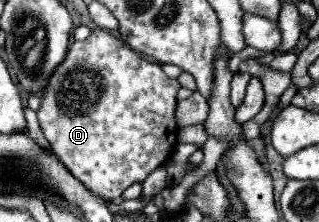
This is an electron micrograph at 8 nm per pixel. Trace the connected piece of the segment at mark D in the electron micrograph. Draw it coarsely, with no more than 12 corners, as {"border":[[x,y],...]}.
{"border":[[93,28],[37,118],[113,200],[173,154],[179,82]]}

